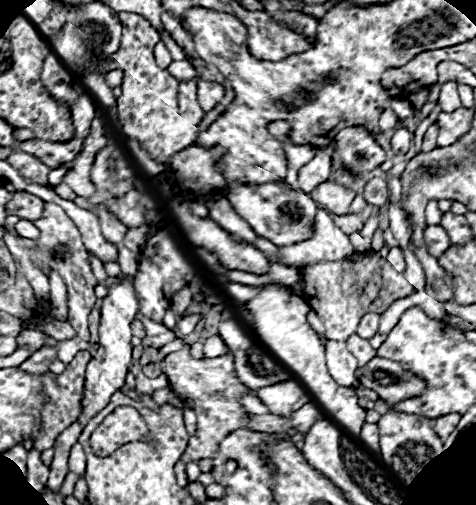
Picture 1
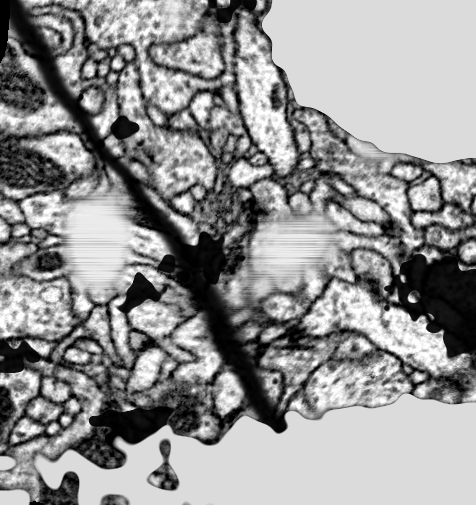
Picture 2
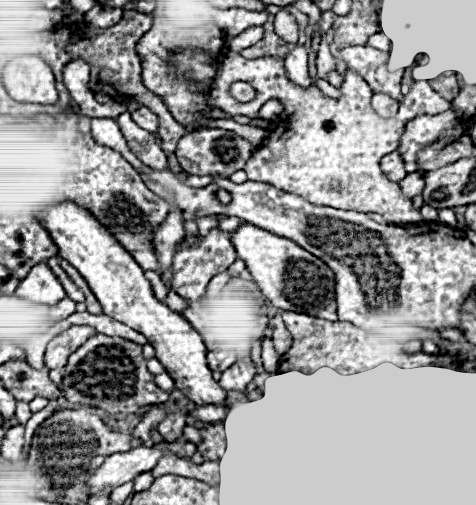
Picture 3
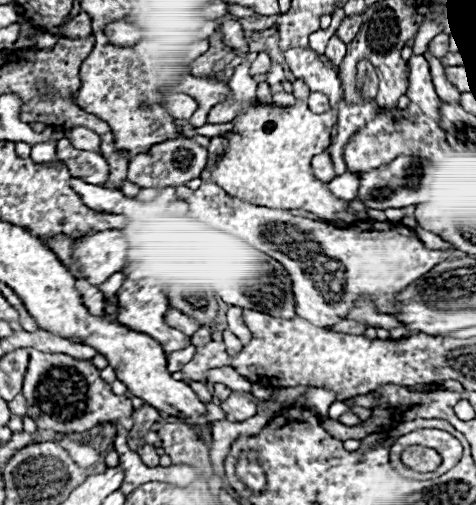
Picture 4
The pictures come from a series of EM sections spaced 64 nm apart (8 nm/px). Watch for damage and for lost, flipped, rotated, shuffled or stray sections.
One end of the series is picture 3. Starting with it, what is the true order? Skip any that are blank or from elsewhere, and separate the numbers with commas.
3, 4, 1, 2

